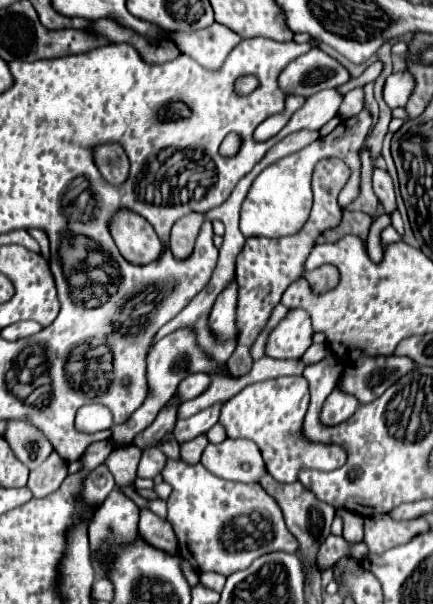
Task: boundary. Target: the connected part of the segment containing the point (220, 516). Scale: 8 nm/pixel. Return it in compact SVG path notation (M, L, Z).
M168 459L162 471L164 481L172 485L172 495L168 497L168 521L174 525L178 537L178 555L188 559L198 573L220 573L224 577L246 569L254 559L272 551L294 553L298 549L296 537L286 529L282 511L278 503L258 485L258 483L236 483L212 475L204 465L188 465L184 461Z

